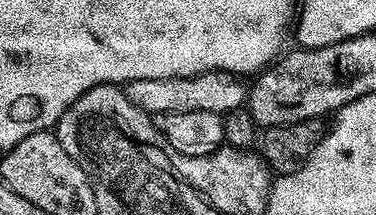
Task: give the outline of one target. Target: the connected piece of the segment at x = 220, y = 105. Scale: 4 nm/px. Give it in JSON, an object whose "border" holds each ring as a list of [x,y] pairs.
{"border":[[[201,73],[195,77],[172,79],[136,79],[126,82],[126,94],[136,107],[151,115],[168,111],[212,111],[227,114],[241,109],[248,101],[248,85],[241,76],[232,73]]]}

